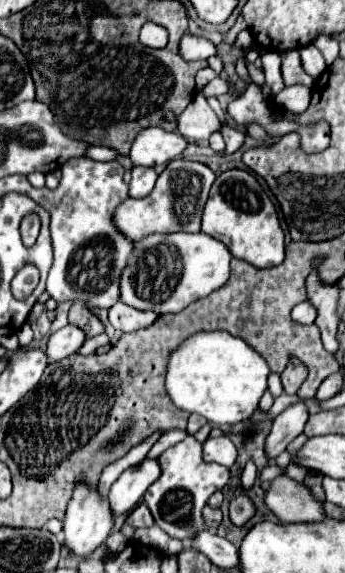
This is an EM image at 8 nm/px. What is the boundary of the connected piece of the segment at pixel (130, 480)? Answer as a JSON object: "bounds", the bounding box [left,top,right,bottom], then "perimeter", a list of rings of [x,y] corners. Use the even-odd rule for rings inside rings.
{"bounds":[109,459,159,513],"perimeter":[[[145,459],[139,465],[125,469],[109,491],[109,503],[113,513],[129,513],[159,475],[159,459]]]}

